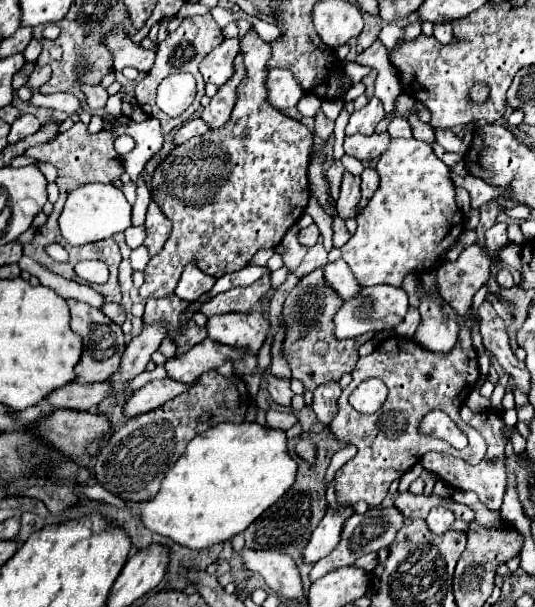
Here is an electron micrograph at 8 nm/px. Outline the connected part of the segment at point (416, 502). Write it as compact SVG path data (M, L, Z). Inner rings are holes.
M404 491L398 495L396 503L394 503L408 519L416 519L416 517L426 517L428 511L432 507L442 505L450 509L452 502L445 502L442 499L435 496L426 496L426 495L414 495L412 491Z

